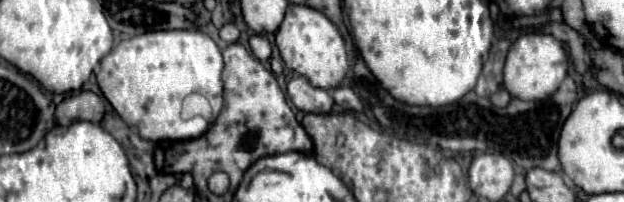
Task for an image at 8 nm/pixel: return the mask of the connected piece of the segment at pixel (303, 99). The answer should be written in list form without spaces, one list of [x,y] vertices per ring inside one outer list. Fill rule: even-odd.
[[[297,75],[287,83],[287,93],[293,105],[305,113],[329,113],[333,107],[331,93],[313,87],[305,77]]]

